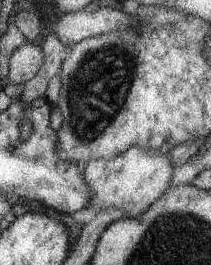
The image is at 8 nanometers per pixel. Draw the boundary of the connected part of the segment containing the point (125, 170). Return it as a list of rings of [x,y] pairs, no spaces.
[[[130,147],[112,159],[90,159],[82,165],[82,177],[92,200],[87,205],[99,210],[112,207],[124,214],[122,218],[138,217],[148,206],[153,205],[170,186],[172,176],[168,154],[159,154],[141,147]]]

